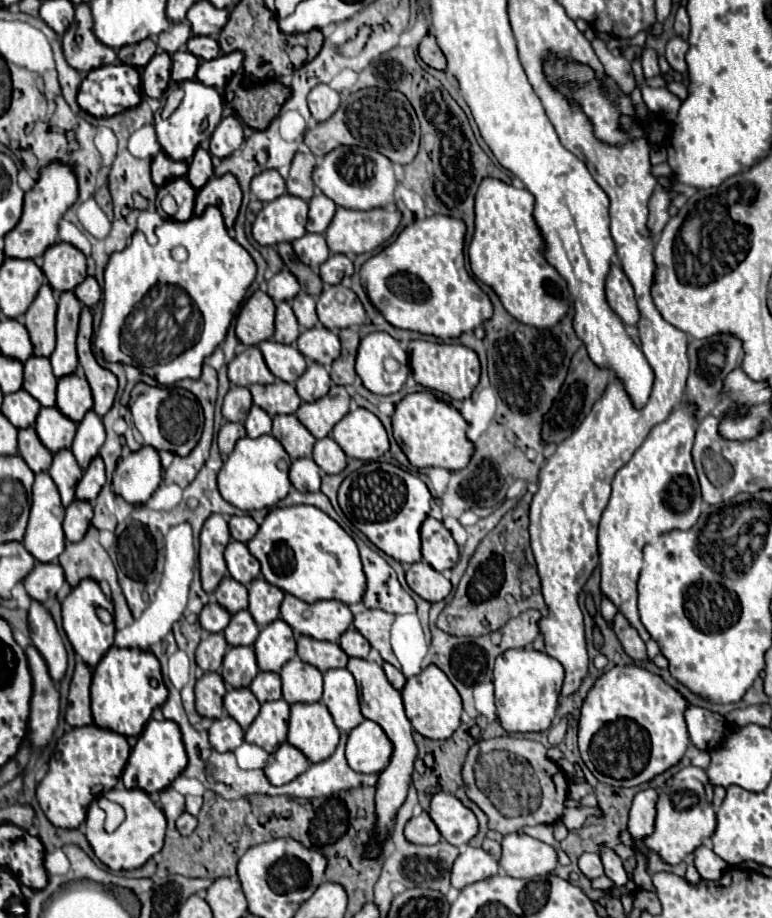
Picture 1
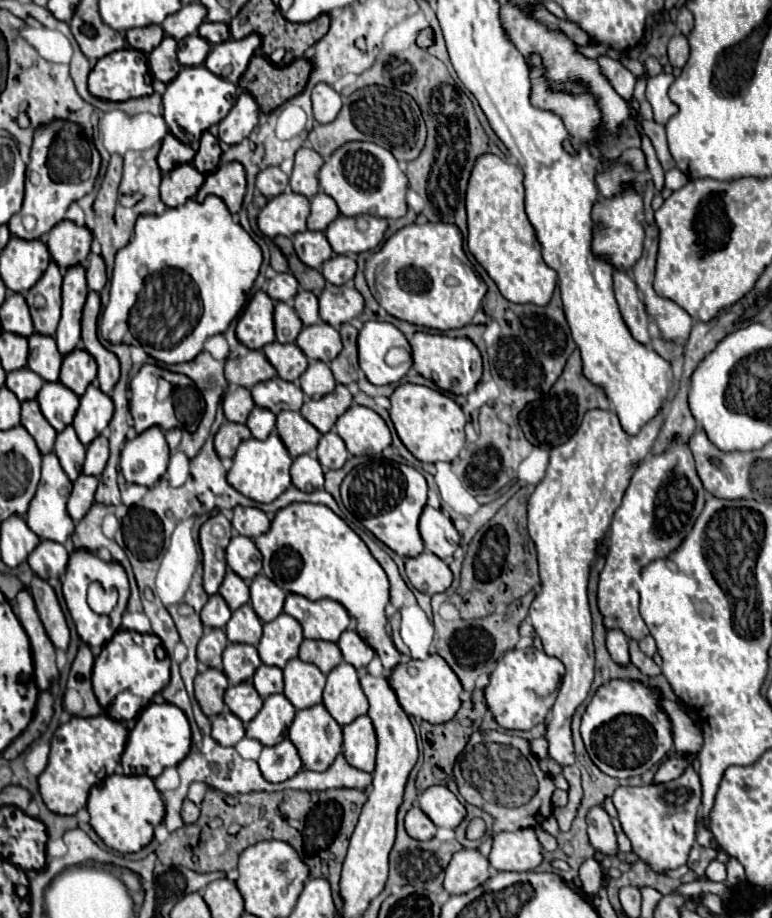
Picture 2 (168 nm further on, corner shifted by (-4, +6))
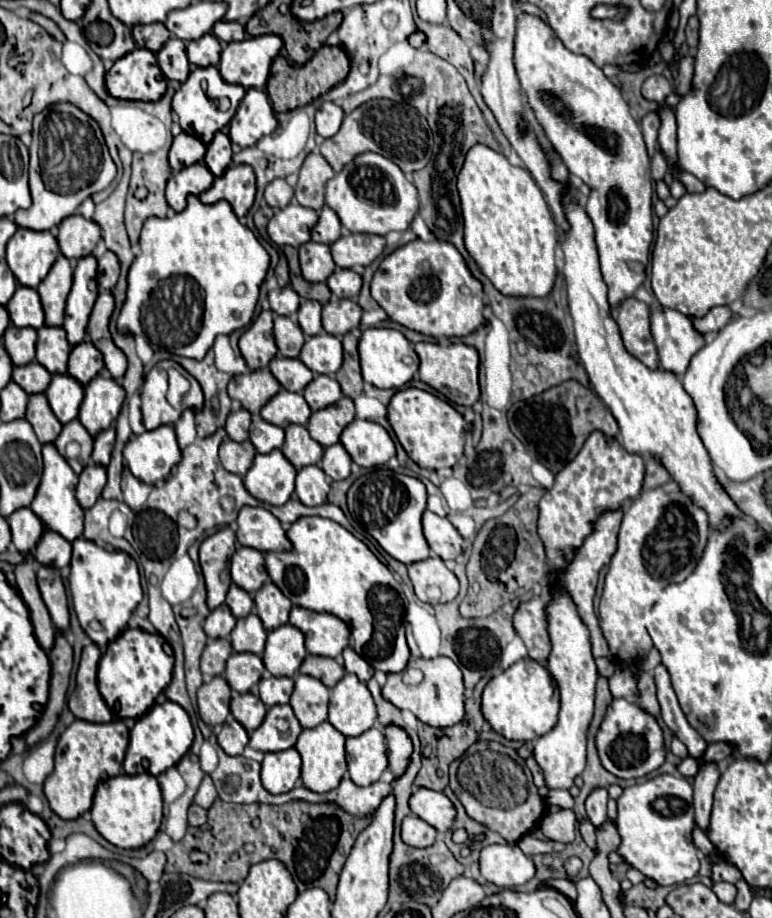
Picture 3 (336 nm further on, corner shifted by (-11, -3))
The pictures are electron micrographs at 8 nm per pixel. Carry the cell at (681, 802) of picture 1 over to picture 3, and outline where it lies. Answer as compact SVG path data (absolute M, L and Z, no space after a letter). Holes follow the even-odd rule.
M659 774L641 784L633 784L625 788L623 794L617 798L617 808L619 808L619 814L617 814L615 824L621 836L617 854L623 858L625 864L639 870L643 876L657 880L661 886L681 884L685 880L691 880L699 872L699 856L697 856L697 848L691 838L691 830L695 826L693 788L685 778L677 778L671 774Z

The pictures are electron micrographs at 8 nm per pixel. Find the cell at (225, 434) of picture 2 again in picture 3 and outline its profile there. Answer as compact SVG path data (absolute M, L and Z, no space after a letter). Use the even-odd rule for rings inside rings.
M225 440L219 448L219 458L225 470L229 470L231 474L239 474L245 476L247 470L253 464L255 458L255 448L253 444L247 442L233 442L233 440Z

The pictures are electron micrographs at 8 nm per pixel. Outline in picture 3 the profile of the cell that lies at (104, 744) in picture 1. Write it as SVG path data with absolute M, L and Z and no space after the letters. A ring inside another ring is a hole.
M73 720L67 730L57 740L55 750L55 770L45 780L45 796L51 810L65 818L79 818L91 808L95 786L101 778L117 776L121 772L121 762L129 744L129 730L123 720L113 720L107 724L95 724L87 720Z

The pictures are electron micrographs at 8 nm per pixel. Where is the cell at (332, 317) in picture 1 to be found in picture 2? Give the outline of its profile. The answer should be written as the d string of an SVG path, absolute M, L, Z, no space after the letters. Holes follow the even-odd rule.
M326 283L320 301L320 317L338 329L344 323L350 323L354 317L360 317L364 311L364 297L346 285L330 285Z

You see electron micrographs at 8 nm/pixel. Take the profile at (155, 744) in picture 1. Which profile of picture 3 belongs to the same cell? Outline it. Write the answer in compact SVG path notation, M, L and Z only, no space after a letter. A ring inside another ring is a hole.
M167 700L163 704L153 704L143 716L135 720L135 726L129 734L129 746L127 746L123 768L127 774L137 774L141 760L147 758L149 760L147 772L157 776L165 772L169 766L175 766L185 756L191 742L193 742L193 726L189 714L177 702Z

